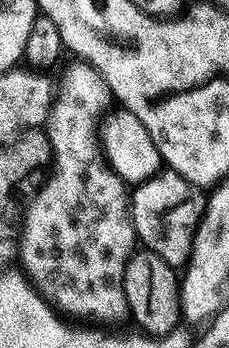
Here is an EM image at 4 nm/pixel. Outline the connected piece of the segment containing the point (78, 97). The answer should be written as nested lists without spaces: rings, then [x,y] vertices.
[[[84,68],[81,74],[74,75],[69,80],[68,87],[57,97],[52,115],[46,123],[56,175],[41,188],[40,195],[29,204],[28,210],[26,206],[26,213],[22,218],[22,237],[18,242],[20,258],[25,266],[23,269],[32,284],[53,307],[65,315],[98,318],[102,324],[112,324],[108,322],[114,322],[128,314],[124,273],[128,257],[138,246],[136,230],[132,227],[130,217],[130,194],[126,183],[112,171],[99,144],[98,119],[109,106],[108,85],[99,74],[88,68]]]

